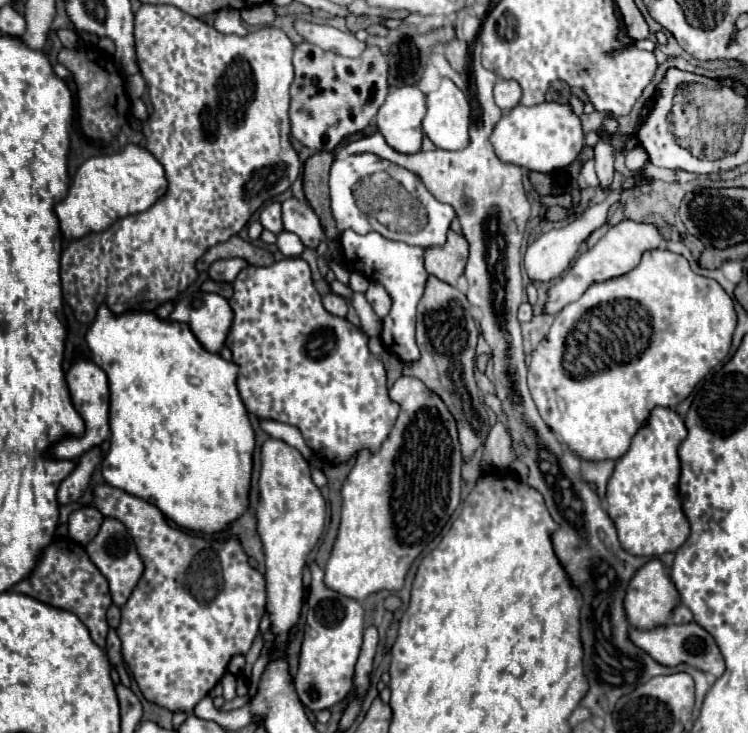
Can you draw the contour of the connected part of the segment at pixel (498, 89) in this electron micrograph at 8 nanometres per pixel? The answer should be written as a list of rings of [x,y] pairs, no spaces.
[[[501,81],[495,85],[495,103],[503,111],[509,111],[515,105],[519,105],[521,95],[523,95],[523,91],[521,91],[521,85],[517,81]]]

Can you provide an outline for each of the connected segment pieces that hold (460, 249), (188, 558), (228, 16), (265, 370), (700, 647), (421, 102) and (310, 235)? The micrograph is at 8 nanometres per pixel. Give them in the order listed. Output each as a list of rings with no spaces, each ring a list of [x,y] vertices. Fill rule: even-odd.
[[[449,231],[445,245],[425,249],[425,269],[429,275],[435,275],[445,283],[455,285],[457,277],[465,269],[467,253],[469,251],[465,237]]]
[[[99,485],[95,489],[93,505],[105,517],[117,517],[125,523],[129,533],[133,533],[137,551],[145,563],[145,573],[129,601],[121,607],[117,635],[121,639],[123,659],[147,701],[173,713],[191,713],[193,707],[221,681],[231,657],[247,655],[251,649],[267,603],[265,577],[249,565],[237,539],[209,543],[203,537],[193,537],[171,525],[155,505],[133,497],[123,489]]]
[[[221,9],[215,19],[215,29],[221,33],[235,33],[235,35],[247,35],[249,31],[239,23],[239,11],[235,9]]]
[[[299,257],[283,259],[269,267],[249,265],[237,275],[233,289],[235,293],[229,305],[235,319],[227,337],[227,347],[233,353],[233,363],[241,369],[237,389],[247,411],[259,419],[273,419],[299,427],[307,445],[317,455],[331,459],[329,463],[343,463],[365,447],[377,451],[397,419],[399,405],[387,395],[385,369],[379,357],[369,353],[367,335],[347,319],[333,317],[323,309],[309,265]]]
[[[695,621],[687,623],[687,625],[665,625],[665,627],[655,627],[651,631],[639,631],[639,629],[631,629],[629,631],[631,641],[645,649],[657,663],[661,665],[669,665],[675,667],[679,663],[689,663],[705,673],[711,673],[715,677],[721,677],[725,673],[725,661],[723,655],[715,643],[715,639]]]
[[[419,87],[393,89],[377,113],[377,129],[387,145],[399,153],[421,151],[421,119],[425,115],[425,95]]]
[[[295,197],[283,201],[283,227],[285,231],[299,235],[303,245],[309,249],[317,249],[319,241],[323,239],[319,217],[307,203],[297,201]]]

